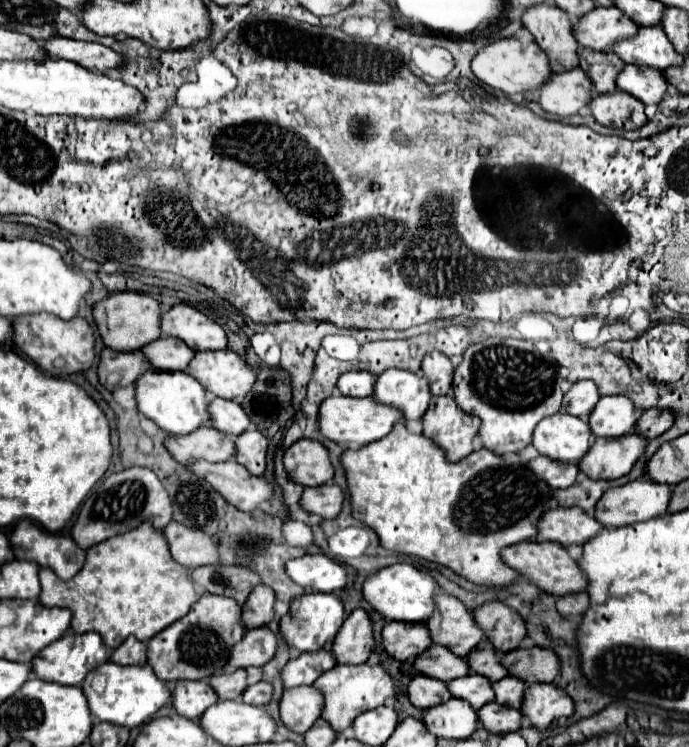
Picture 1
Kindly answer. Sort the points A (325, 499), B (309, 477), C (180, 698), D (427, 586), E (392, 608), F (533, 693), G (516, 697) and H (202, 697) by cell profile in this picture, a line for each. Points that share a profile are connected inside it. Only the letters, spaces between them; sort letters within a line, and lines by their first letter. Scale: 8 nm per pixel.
A
B
C H
D E
F
G

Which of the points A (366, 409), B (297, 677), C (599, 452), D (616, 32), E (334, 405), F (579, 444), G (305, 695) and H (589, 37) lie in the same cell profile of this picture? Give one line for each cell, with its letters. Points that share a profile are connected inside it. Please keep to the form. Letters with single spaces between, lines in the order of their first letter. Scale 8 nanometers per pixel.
A E
B
C
D H
F
G

